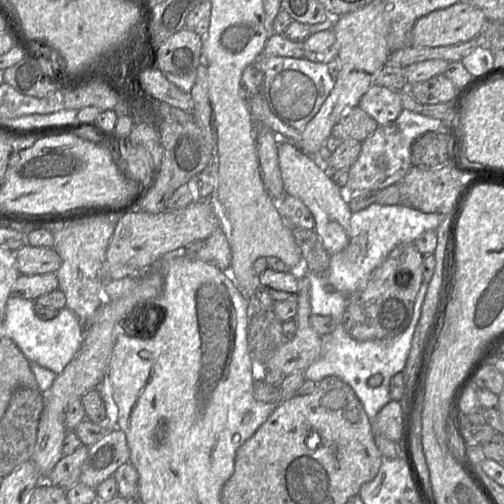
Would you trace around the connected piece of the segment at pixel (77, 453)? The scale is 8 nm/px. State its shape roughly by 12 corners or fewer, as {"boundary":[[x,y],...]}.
{"boundary":[[88,446],[63,455],[45,482],[68,489],[79,481]]}

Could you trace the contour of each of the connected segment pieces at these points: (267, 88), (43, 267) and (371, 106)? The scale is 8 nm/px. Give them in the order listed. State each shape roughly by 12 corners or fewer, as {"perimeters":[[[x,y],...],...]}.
{"perimeters":[[[265,58],[260,92],[302,131],[334,87],[327,64]],[[25,243],[15,255],[20,274],[56,273],[53,247]],[[372,84],[358,107],[383,126],[403,110],[401,91]]]}

